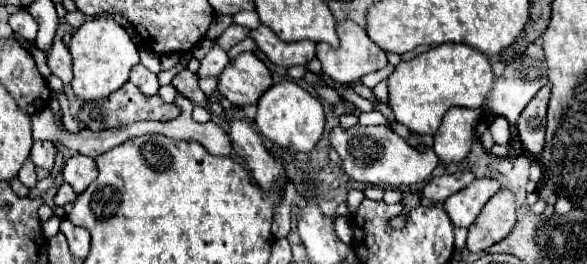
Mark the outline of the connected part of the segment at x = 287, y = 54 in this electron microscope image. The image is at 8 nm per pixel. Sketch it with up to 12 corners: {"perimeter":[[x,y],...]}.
{"perimeter":[[259,26],[251,32],[259,50],[279,66],[307,66],[315,56],[309,40],[281,42]]}

